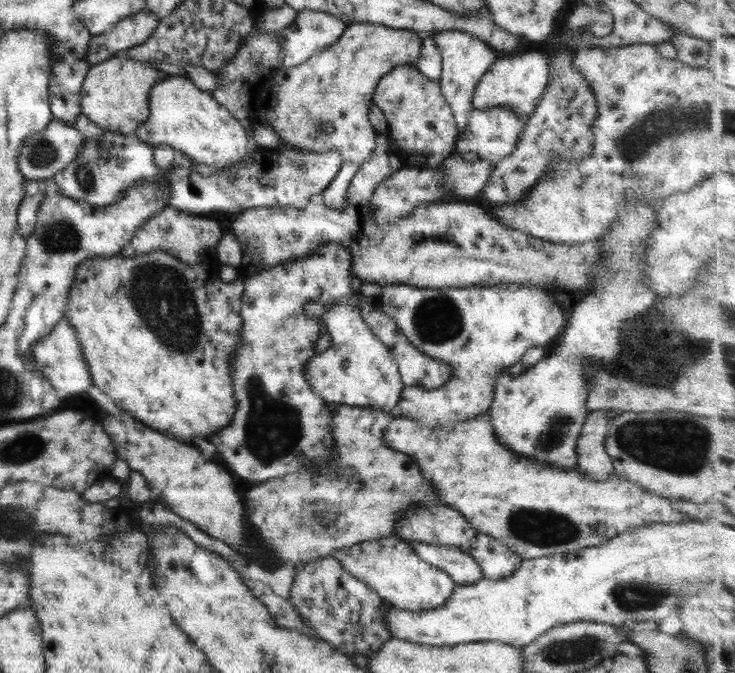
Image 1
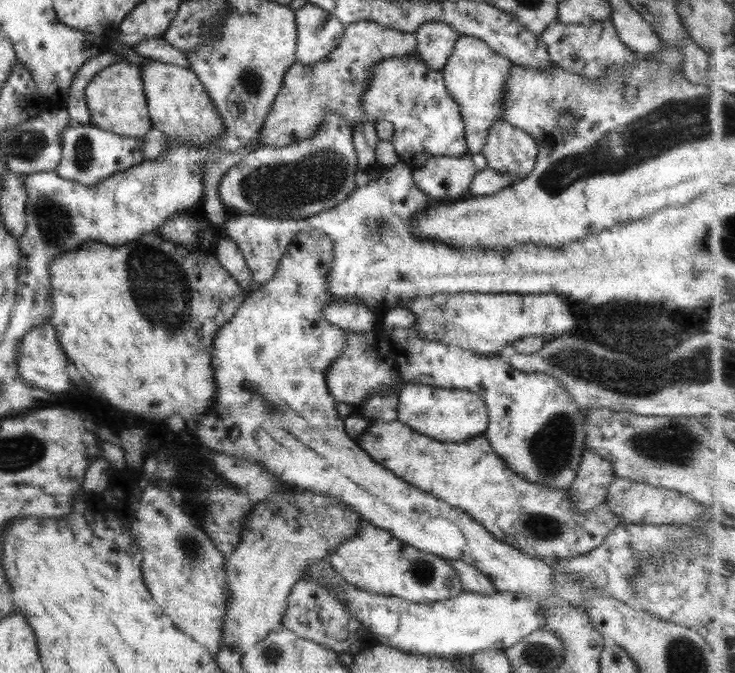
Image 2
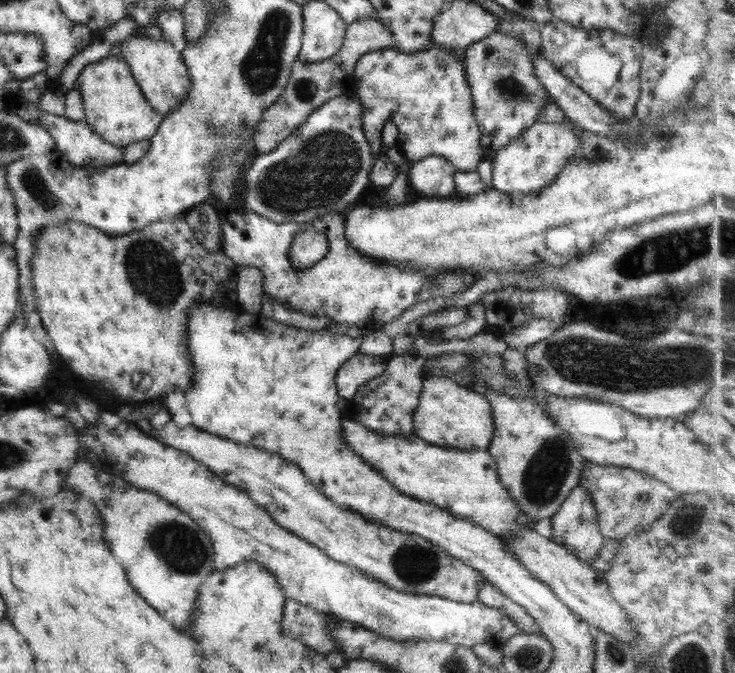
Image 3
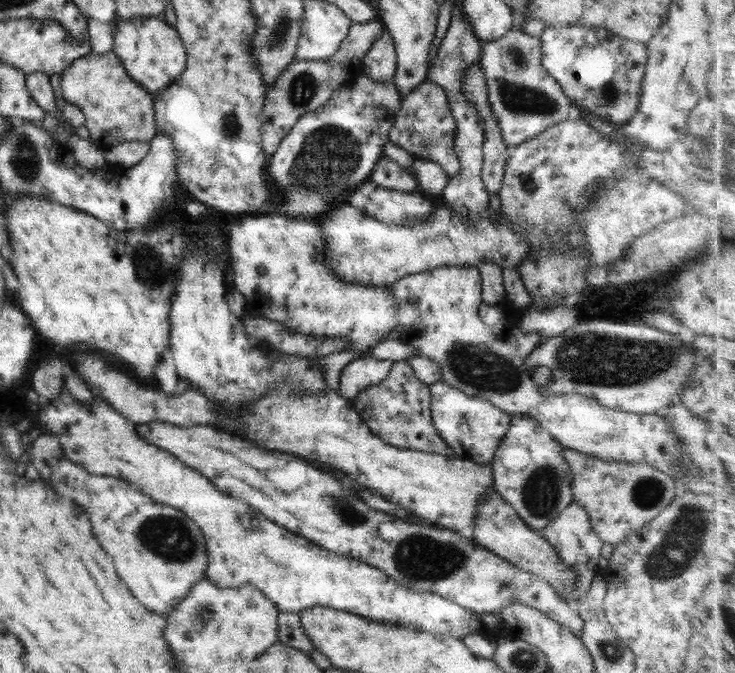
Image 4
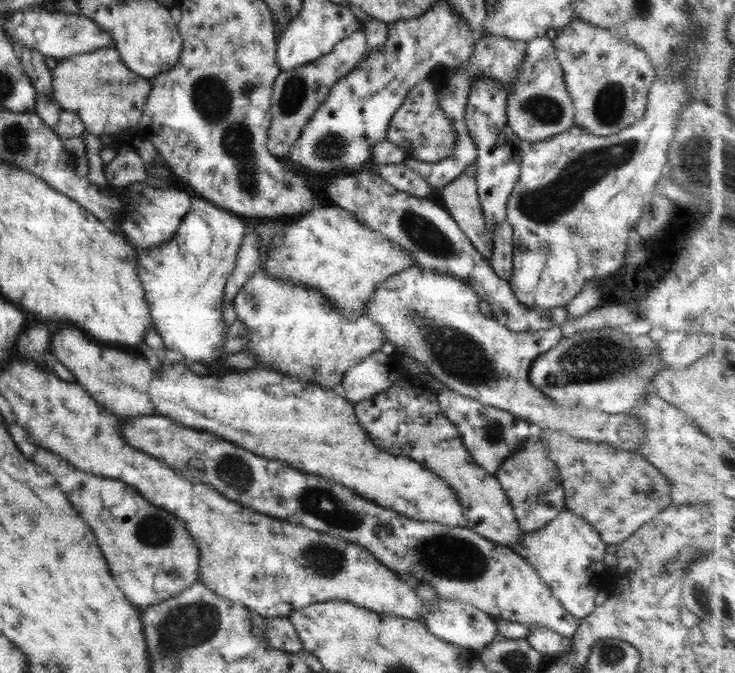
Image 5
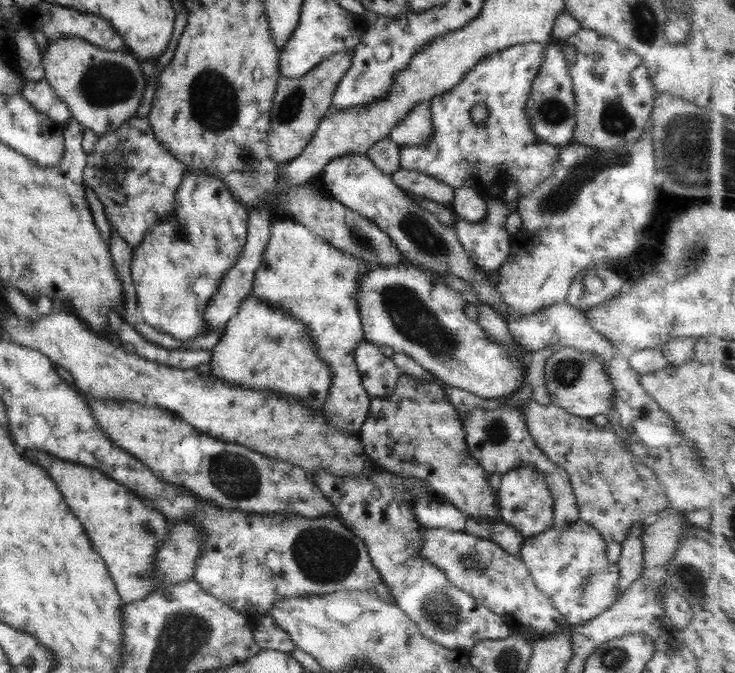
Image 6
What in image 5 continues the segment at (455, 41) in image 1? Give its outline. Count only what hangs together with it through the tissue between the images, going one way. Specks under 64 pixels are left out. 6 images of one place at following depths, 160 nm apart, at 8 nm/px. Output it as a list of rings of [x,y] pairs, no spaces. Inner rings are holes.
[[[547,36],[532,38],[525,43],[525,58],[513,80],[505,111],[507,127],[523,144],[548,139],[574,125],[574,111],[565,89],[563,72],[555,61],[552,40]]]

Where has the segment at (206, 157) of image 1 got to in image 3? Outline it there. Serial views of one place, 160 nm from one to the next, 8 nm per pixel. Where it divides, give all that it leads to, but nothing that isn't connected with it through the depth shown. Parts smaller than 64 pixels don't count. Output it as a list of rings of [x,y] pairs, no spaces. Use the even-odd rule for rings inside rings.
[[[140,32],[121,42],[119,59],[127,66],[147,104],[159,115],[163,113],[167,116],[167,112],[171,113],[189,91],[189,74],[181,52],[177,52],[164,38],[149,40],[144,32]]]

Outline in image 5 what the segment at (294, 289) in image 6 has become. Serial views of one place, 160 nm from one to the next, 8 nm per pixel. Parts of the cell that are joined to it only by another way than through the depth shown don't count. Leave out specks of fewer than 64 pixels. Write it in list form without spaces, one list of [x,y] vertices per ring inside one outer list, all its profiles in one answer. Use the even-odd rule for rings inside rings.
[[[327,203],[325,206],[317,207],[315,210],[305,213],[303,216],[298,216],[298,218],[288,218],[283,222],[284,226],[274,234],[272,242],[270,242],[268,247],[268,259],[264,262],[264,273],[271,275],[274,279],[281,279],[287,282],[299,283],[307,288],[313,289],[314,291],[319,291],[331,304],[332,307],[341,315],[344,319],[356,319],[357,316],[361,314],[366,306],[364,305],[369,297],[373,294],[375,287],[384,280],[387,280],[390,276],[405,270],[410,266],[414,265],[413,259],[410,257],[409,253],[402,251],[401,249],[393,246],[389,240],[387,240],[381,233],[374,230],[369,230],[365,228],[362,224],[359,224],[357,220],[353,218],[346,210],[342,208],[335,207],[333,204]]]

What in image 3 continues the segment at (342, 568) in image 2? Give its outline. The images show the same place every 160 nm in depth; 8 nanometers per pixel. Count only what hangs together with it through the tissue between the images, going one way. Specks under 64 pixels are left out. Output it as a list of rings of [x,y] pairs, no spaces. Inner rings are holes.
[[[171,420],[166,422],[163,428],[156,433],[159,436],[157,438],[159,442],[184,452],[189,458],[207,467],[225,484],[244,492],[280,528],[315,546],[330,560],[343,564],[345,567],[357,568],[357,571],[382,582],[388,588],[398,592],[444,597],[446,600],[465,604],[479,602],[477,601],[477,594],[479,594],[480,586],[486,580],[477,570],[473,570],[468,565],[447,555],[445,551],[433,547],[433,544],[421,539],[421,536],[409,534],[409,538],[381,538],[381,528],[377,528],[375,523],[365,520],[363,516],[353,512],[348,507],[333,504],[331,500],[327,500],[303,476],[301,469],[296,464],[279,458],[279,455],[273,456],[273,453],[265,452],[263,449],[239,444],[229,439],[203,432],[192,424],[185,428],[179,428]]]

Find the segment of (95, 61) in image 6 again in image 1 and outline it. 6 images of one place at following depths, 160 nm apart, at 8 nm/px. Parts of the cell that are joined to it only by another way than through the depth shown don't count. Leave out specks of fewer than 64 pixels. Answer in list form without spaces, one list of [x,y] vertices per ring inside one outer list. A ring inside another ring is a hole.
[[[122,54],[91,65],[79,91],[80,112],[104,131],[127,135],[148,118],[149,89],[165,76],[149,62],[129,60]]]

